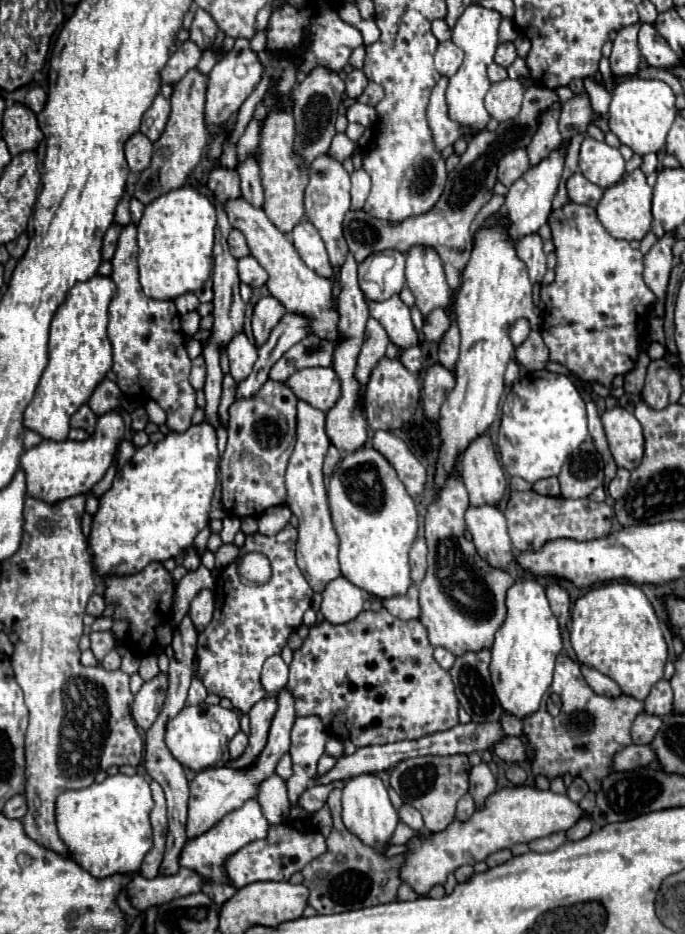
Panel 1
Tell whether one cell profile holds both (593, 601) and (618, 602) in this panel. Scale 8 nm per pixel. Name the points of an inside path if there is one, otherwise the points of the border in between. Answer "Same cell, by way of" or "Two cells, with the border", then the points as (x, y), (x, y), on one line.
Same cell, by way of (612, 590)

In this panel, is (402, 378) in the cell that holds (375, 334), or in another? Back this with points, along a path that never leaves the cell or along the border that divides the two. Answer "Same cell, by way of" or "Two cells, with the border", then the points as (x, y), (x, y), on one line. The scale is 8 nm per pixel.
Two cells, with the border (364, 387), (366, 387), (371, 372), (373, 371), (373, 368), (377, 365), (377, 362), (379, 362), (381, 358), (386, 357)

